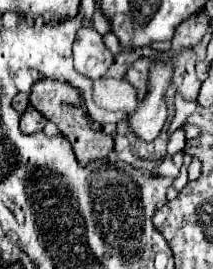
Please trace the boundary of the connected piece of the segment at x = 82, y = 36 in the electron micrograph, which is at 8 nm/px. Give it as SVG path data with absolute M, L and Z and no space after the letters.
M81 28L77 32L73 56L75 56L75 70L91 80L105 76L115 58L105 46L103 36L95 28Z

